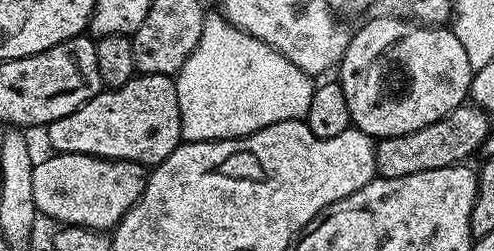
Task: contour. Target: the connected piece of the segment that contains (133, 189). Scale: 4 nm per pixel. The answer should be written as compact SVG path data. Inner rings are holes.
M61 153L32 165L36 211L60 225L110 231L144 192L146 169L138 162L113 161L88 154Z

